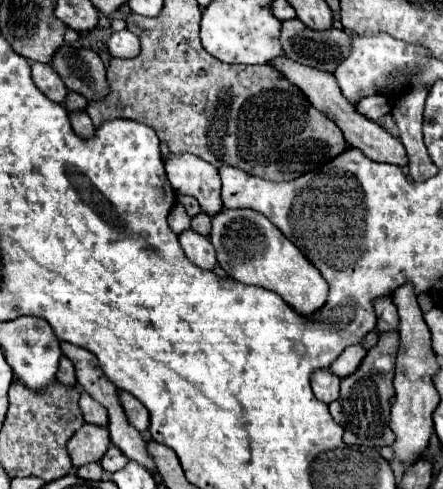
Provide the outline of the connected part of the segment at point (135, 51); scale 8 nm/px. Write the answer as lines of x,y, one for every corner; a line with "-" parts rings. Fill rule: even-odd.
128,30
114,32
108,40
108,52
114,58
134,58
140,54
140,42
138,36
134,36

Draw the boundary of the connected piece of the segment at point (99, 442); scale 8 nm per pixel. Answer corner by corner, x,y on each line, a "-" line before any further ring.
84,424
68,442
68,454
74,468
86,466
90,462
100,462
104,452
110,446
110,434
108,428

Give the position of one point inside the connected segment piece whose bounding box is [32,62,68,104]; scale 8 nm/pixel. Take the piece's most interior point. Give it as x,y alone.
45,78

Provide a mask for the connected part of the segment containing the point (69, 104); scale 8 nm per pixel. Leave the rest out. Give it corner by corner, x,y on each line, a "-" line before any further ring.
70,92
68,94
68,98
66,98
66,110
68,112
78,112
78,110
86,110
86,106
88,106
88,102
80,96
80,94
76,94
76,92

